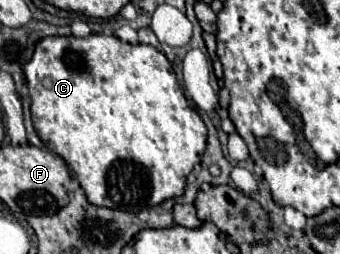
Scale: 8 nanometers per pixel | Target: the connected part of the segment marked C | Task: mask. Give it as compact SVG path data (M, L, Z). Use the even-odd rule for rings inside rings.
M92 33L90 37L84 37L84 39L78 39L78 37L44 37L36 45L32 59L22 67L22 71L24 71L26 83L28 83L28 91L30 91L30 113L32 113L32 123L34 123L38 137L42 139L42 143L46 145L48 151L60 155L66 161L66 165L76 173L76 179L80 181L80 185L86 191L86 197L92 205L138 213L142 209L150 209L154 205L160 205L166 199L180 197L184 193L186 177L192 173L194 165L200 163L200 159L206 151L206 125L204 125L202 117L198 115L198 111L188 103L184 89L182 89L176 73L172 71L170 61L156 47L144 45L144 43L130 45L130 43L124 43L116 35L110 35L110 33Z

